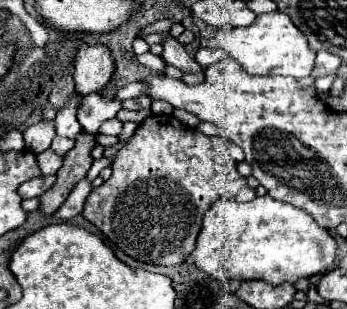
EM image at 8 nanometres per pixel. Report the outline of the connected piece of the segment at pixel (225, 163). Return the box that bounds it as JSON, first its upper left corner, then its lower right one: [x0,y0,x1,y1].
[83,114,255,266]

